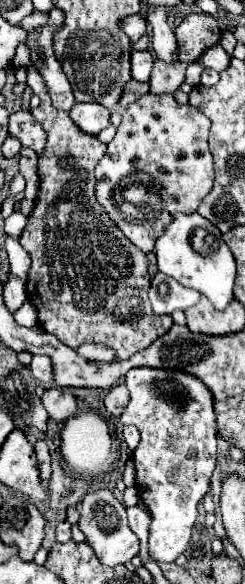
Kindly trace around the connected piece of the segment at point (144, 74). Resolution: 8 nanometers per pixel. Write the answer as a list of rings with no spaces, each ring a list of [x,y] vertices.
[[[149,50],[131,54],[131,72],[137,82],[149,82],[151,68],[153,68],[153,56]]]

